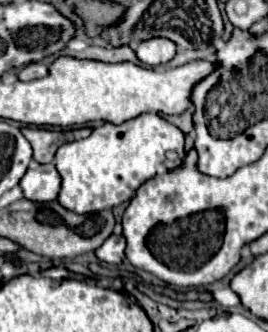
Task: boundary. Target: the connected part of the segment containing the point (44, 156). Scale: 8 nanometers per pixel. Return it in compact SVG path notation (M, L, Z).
M22 127L22 135L30 141L34 149L34 159L38 163L50 163L54 153L60 145L76 139L84 139L92 133L92 129L68 129L68 131L50 131L50 129L36 129L36 127Z

